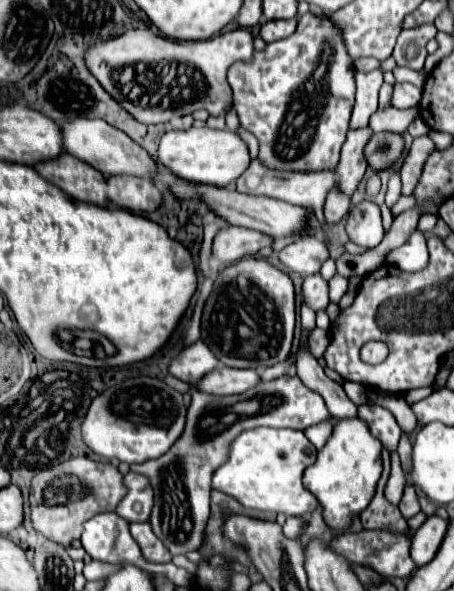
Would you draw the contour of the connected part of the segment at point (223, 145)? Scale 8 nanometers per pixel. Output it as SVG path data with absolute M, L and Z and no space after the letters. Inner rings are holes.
M192 127L188 131L168 131L158 149L160 163L168 167L178 177L188 177L188 181L210 183L210 185L230 185L236 181L246 165L250 165L248 145L230 129L210 129L210 127Z

